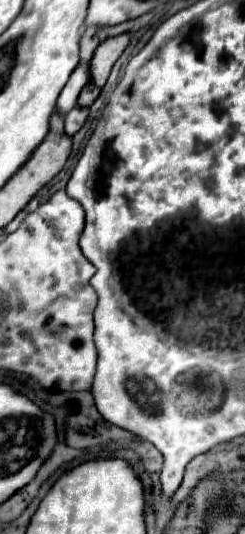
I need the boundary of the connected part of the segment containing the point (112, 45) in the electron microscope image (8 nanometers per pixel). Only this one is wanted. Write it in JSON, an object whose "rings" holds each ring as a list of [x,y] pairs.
{"rings":[[[121,34],[121,36],[101,42],[89,62],[91,74],[107,74],[107,78],[109,78],[109,72],[111,72],[115,60],[123,54],[127,42],[129,42],[129,34]]]}

